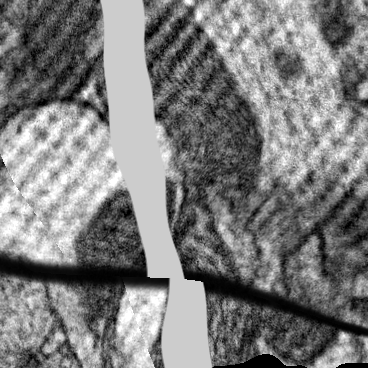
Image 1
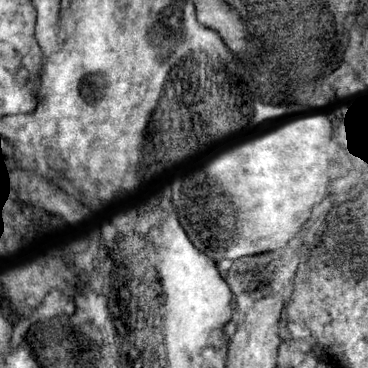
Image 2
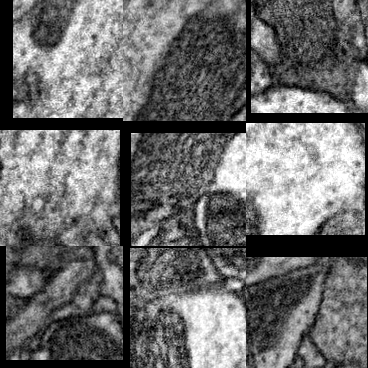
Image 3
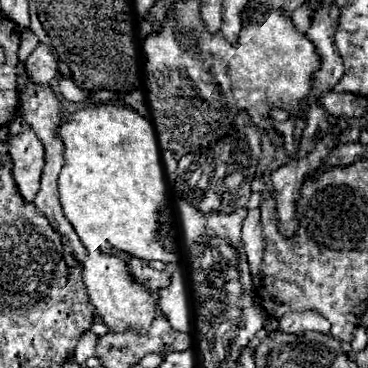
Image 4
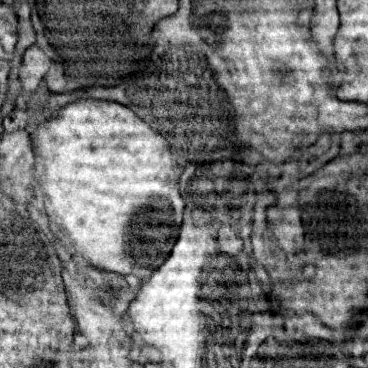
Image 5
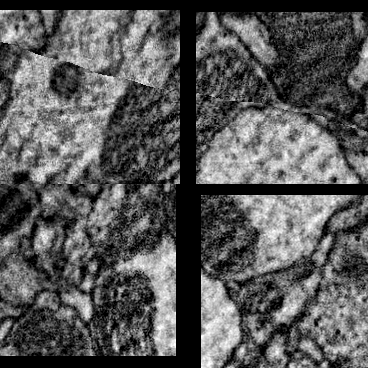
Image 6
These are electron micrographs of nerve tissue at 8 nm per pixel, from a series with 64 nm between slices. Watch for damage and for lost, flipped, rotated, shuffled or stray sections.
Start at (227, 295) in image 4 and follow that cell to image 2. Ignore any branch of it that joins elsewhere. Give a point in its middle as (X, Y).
(161, 299)

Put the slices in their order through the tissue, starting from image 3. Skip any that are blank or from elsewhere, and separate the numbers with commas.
3, 1, 6, 2, 5, 4

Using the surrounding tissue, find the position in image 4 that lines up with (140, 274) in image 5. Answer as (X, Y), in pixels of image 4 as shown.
(167, 261)

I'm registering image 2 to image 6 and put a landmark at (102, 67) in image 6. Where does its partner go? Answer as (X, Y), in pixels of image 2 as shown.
(97, 65)

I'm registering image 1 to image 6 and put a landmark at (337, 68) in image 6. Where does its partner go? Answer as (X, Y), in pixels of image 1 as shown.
(43, 49)

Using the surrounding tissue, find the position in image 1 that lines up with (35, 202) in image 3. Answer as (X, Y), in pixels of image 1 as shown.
(341, 190)

